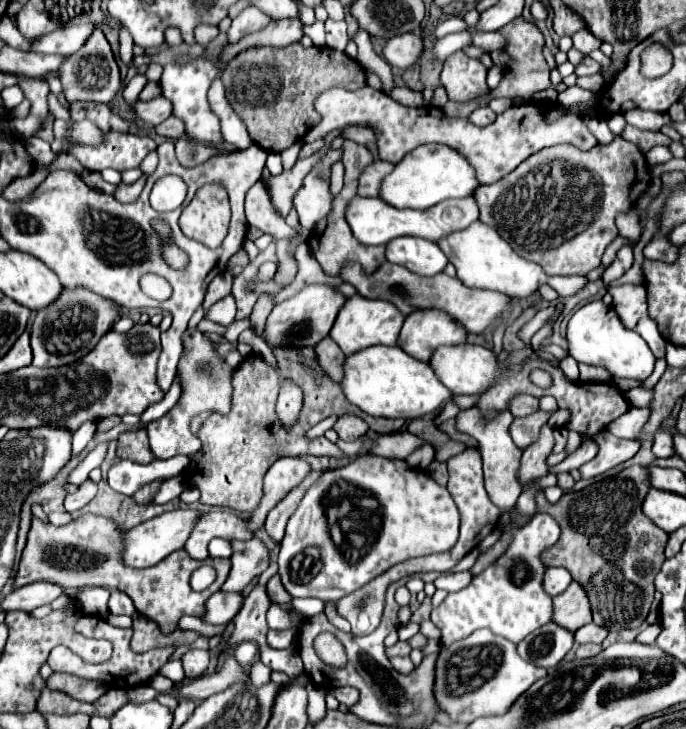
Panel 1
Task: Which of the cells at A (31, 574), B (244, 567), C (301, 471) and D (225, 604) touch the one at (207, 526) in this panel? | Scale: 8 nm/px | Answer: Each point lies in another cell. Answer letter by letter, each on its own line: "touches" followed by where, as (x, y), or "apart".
A: touches (193, 557)
B: touches (241, 539)
C: touches (249, 527)
D: apart

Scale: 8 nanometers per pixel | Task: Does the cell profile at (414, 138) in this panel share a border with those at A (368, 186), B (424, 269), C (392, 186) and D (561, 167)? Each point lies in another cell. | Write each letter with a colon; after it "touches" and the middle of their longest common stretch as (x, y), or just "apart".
A: touches (386, 160)
B: apart
C: touches (447, 146)
D: touches (529, 156)

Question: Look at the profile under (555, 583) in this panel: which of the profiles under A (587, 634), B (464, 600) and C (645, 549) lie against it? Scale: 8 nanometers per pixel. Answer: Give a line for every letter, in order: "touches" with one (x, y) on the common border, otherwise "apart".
A: apart
B: touches (542, 586)
C: touches (562, 567)

